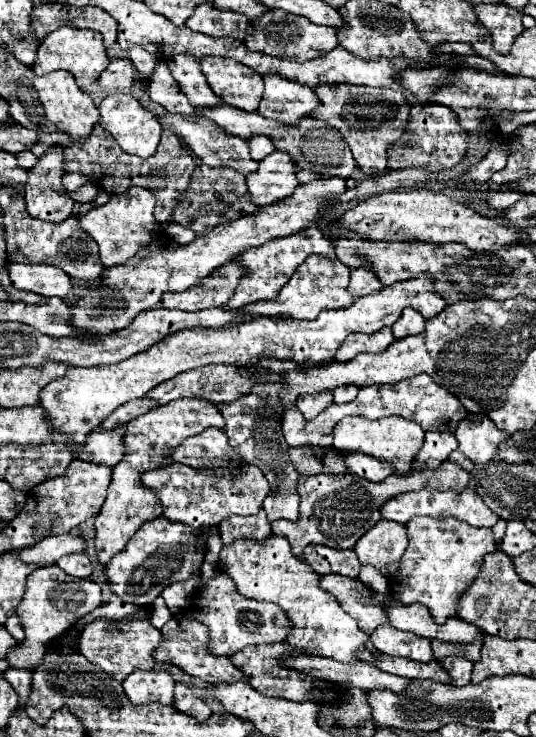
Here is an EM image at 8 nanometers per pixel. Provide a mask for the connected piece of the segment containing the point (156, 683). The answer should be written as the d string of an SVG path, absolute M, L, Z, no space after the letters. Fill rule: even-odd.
M134 670L126 676L122 686L132 704L172 704L174 678L166 670Z

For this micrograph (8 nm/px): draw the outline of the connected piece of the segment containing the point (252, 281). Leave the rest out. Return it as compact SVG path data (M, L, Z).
M310 226L308 230L302 230L300 234L292 234L288 238L276 238L272 242L266 242L258 248L250 248L244 254L240 254L236 260L242 262L248 268L248 276L240 282L240 286L236 288L236 294L232 296L232 300L224 306L224 308L240 308L248 302L256 302L256 300L266 300L266 298L276 298L278 292L282 290L282 286L288 282L288 278L296 272L296 268L310 256L310 254L318 254L324 258L332 258L336 260L336 252L332 250L332 242L328 242L322 236L322 230L318 226Z

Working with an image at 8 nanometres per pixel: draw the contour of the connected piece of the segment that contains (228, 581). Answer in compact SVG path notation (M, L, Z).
M218 572L192 600L190 608L186 610L190 618L200 620L210 630L210 650L216 656L232 656L234 652L240 652L246 646L258 646L258 644L274 644L284 642L288 634L292 632L292 622L288 622L284 610L272 602L256 602L250 598L244 598L238 590L232 578L228 574Z

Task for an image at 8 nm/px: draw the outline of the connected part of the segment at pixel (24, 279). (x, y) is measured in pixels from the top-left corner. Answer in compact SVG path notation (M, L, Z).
M8 264L10 280L20 290L32 290L46 298L58 296L64 302L70 300L70 290L74 288L72 278L64 274L58 266L46 266L46 264Z

